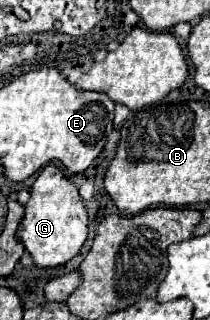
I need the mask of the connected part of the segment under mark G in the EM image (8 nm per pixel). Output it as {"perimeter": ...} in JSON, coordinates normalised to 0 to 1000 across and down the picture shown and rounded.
{"perimeter":[[[214,519],[157,569],[81,744],[186,838],[252,838],[329,819],[357,794],[376,794],[414,750],[414,663],[395,656],[376,594],[271,519]]]}

